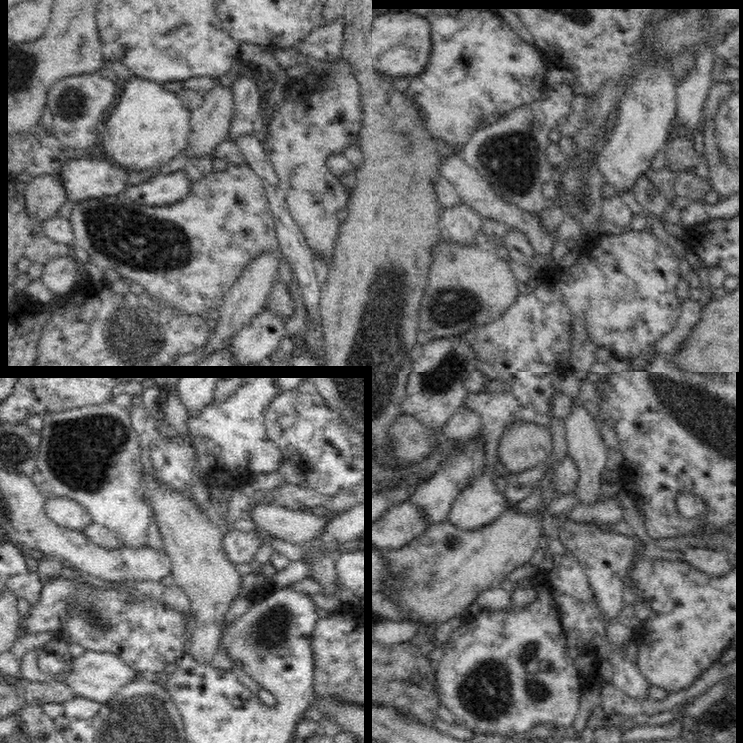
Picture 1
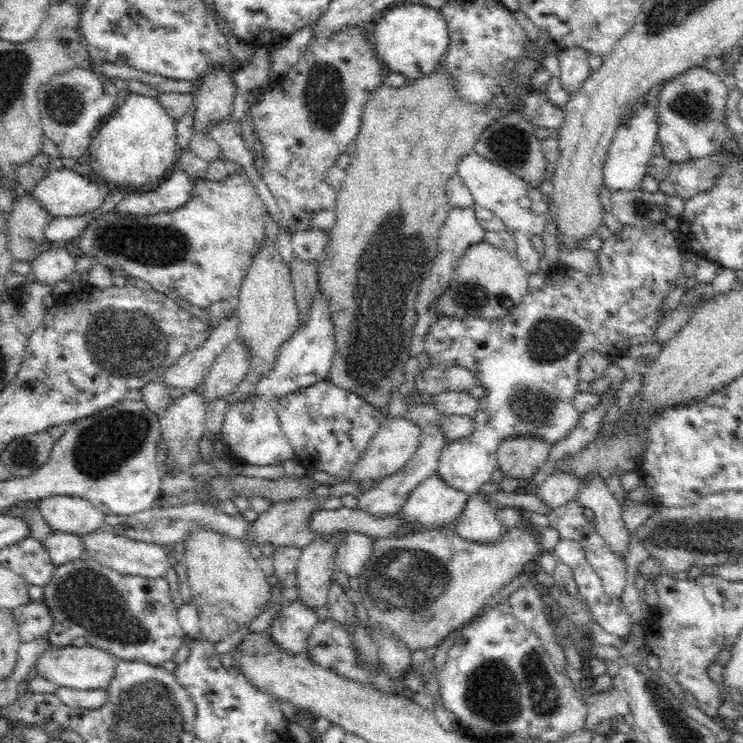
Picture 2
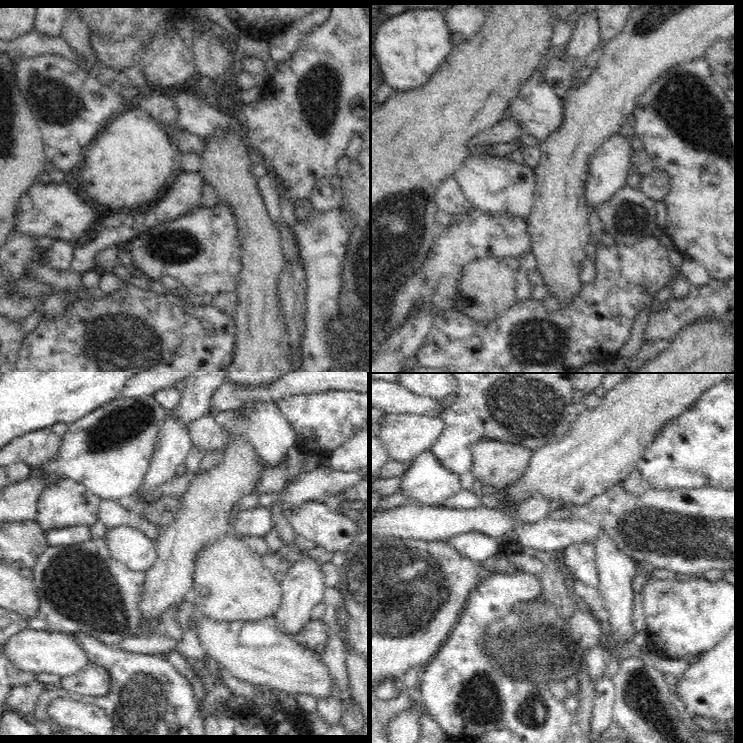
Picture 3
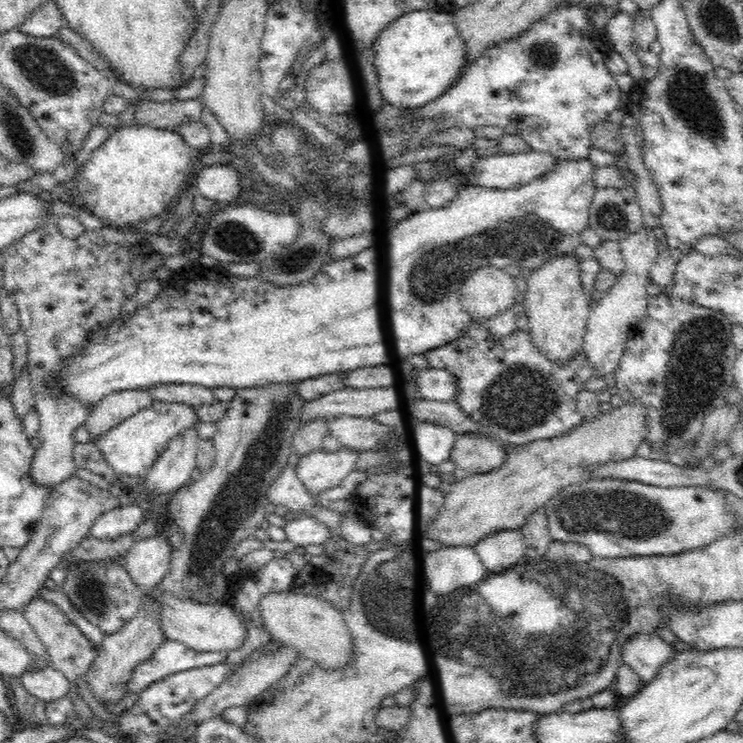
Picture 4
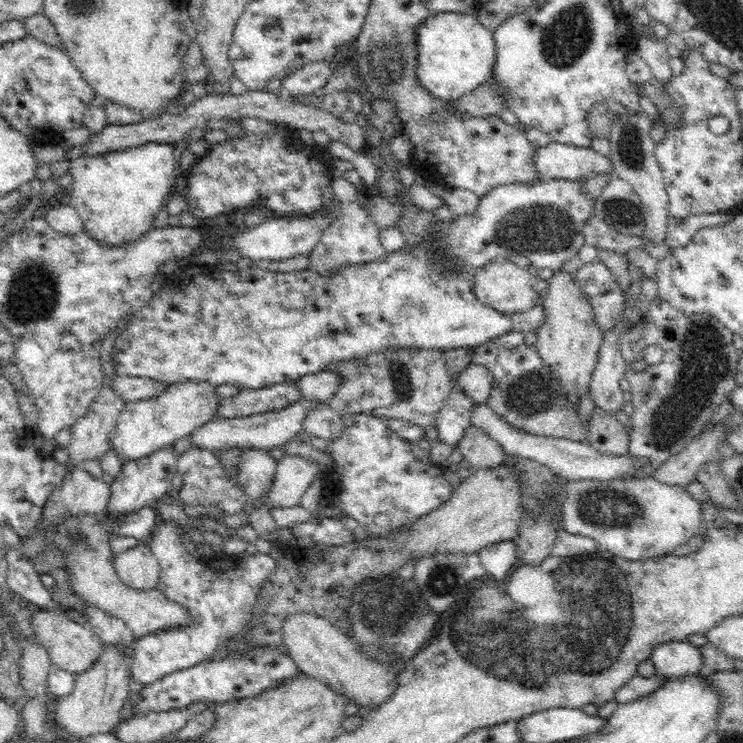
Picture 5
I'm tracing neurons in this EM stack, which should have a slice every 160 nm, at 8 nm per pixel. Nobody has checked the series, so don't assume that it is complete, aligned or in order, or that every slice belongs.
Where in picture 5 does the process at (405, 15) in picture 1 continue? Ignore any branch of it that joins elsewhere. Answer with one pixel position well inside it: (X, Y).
(455, 54)

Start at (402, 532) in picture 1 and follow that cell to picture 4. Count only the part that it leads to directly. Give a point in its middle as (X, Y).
(434, 442)

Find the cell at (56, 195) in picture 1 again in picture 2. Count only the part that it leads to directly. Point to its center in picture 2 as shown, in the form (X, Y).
(27, 219)

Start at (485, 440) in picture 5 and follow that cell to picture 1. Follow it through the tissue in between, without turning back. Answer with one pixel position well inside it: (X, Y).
(524, 446)

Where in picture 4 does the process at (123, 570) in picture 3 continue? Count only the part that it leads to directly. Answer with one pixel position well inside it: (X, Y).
(101, 591)

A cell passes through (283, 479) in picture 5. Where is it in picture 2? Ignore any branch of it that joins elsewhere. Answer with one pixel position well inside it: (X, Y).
(398, 439)

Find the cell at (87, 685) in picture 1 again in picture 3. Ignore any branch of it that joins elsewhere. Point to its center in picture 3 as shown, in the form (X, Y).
(38, 652)

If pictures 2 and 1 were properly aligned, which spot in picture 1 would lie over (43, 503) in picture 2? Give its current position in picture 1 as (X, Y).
(35, 509)

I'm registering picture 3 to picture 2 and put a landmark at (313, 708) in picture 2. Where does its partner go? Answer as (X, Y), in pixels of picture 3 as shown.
(308, 699)

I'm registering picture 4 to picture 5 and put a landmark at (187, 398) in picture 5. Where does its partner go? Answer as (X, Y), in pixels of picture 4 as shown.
(196, 397)

